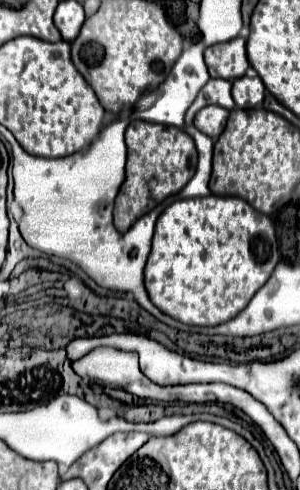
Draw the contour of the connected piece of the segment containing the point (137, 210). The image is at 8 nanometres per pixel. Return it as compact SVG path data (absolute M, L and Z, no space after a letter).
M131 121L125 133L127 143L127 177L115 201L115 227L125 233L129 227L159 205L165 197L179 193L197 169L197 149L193 139L179 127Z

